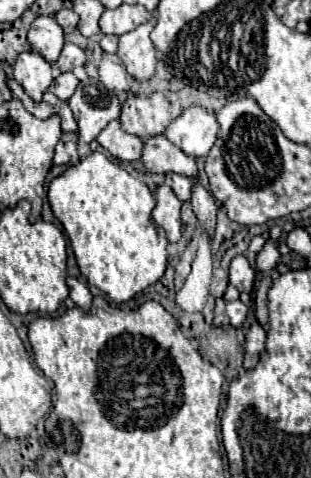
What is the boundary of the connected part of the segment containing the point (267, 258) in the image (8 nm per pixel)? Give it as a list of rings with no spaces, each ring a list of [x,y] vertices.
[[[267,241],[265,247],[261,249],[261,253],[257,255],[257,261],[255,261],[255,267],[257,271],[271,271],[277,267],[279,263],[279,251],[277,251],[277,245],[273,241]]]

